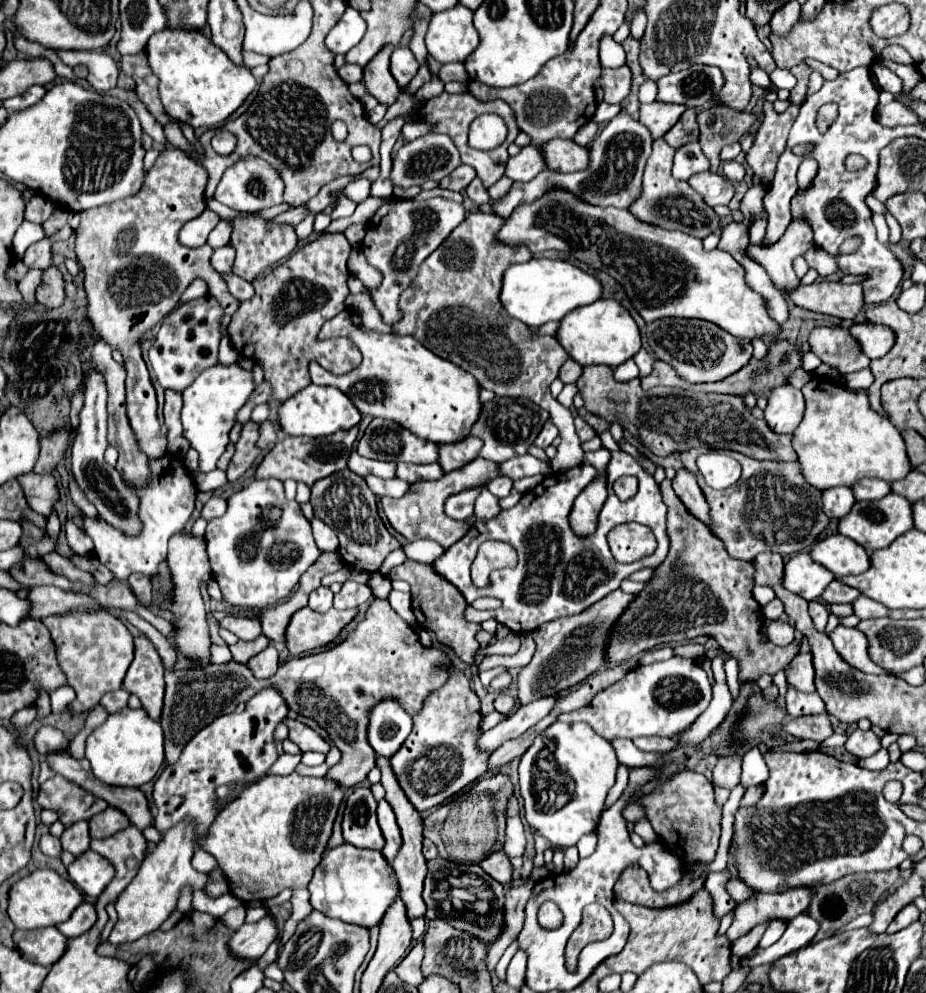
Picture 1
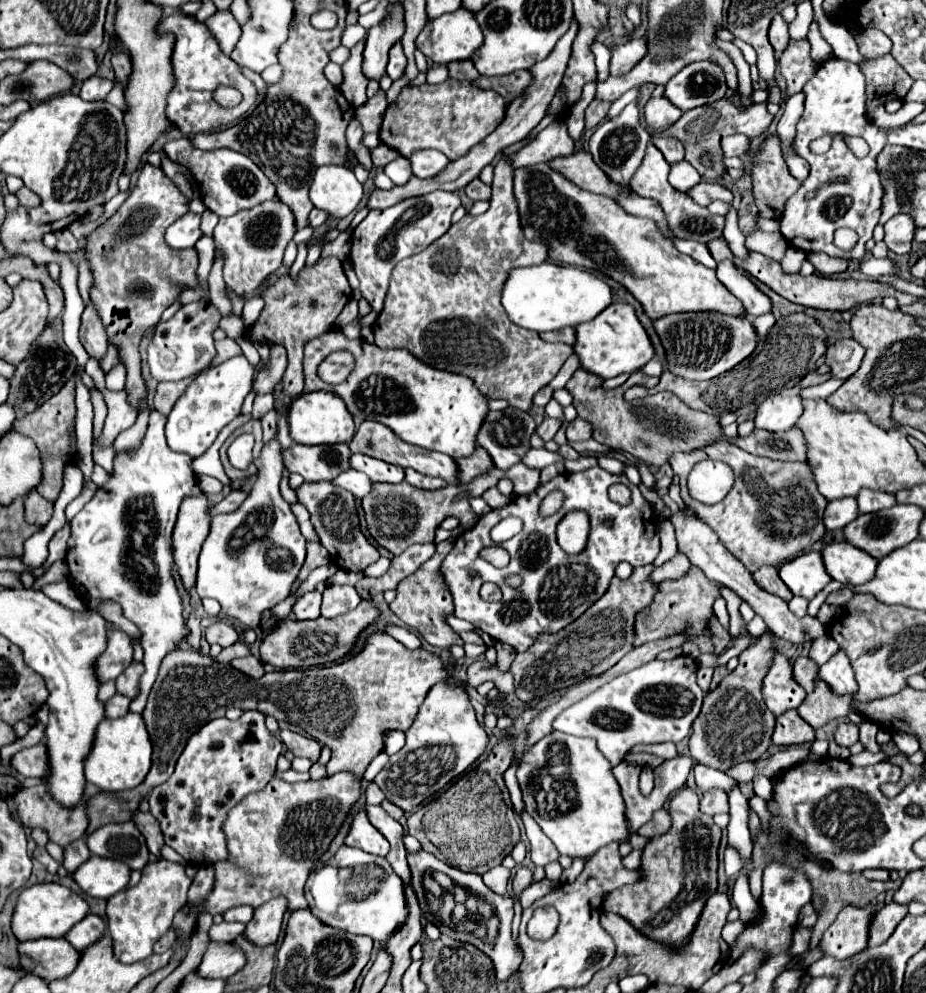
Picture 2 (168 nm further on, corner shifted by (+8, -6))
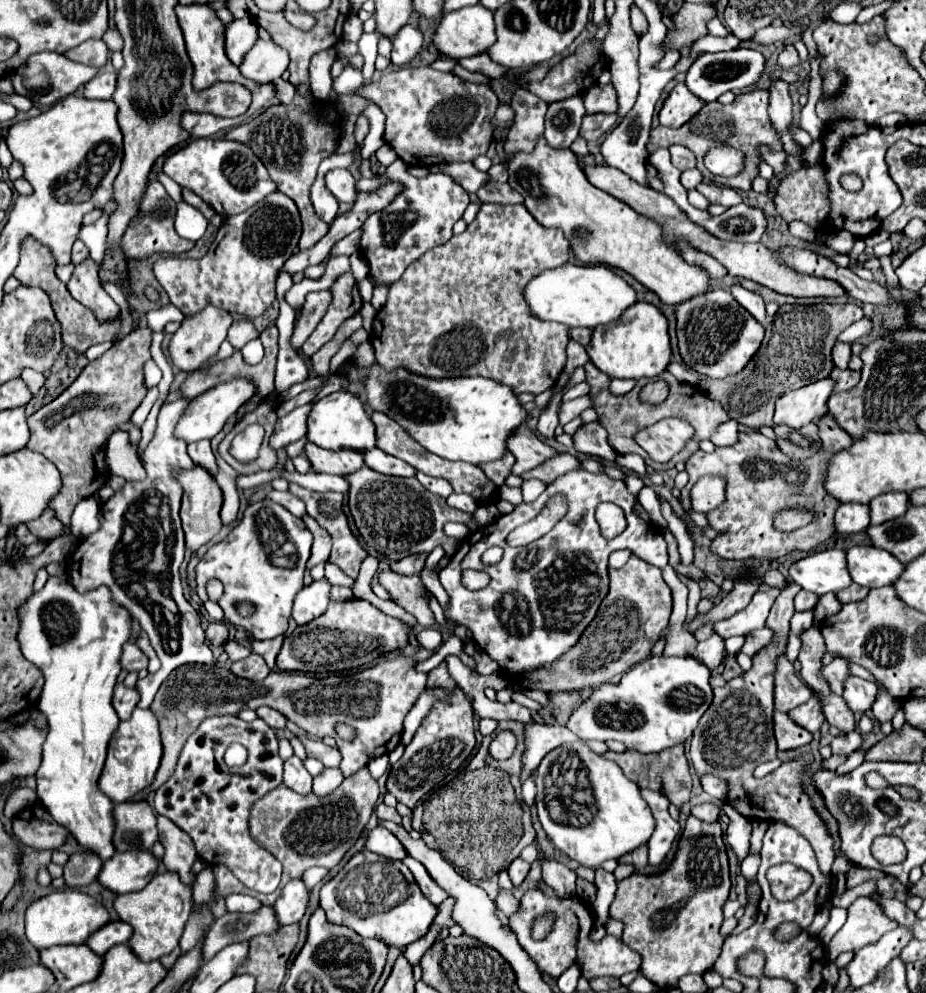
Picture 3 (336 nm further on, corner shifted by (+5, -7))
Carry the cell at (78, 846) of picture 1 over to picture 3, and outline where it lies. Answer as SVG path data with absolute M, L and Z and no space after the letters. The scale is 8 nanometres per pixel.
M82 850L82 852L76 852L68 858L68 862L64 866L64 880L72 888L86 886L96 880L100 868L102 868L100 856L96 856L94 852Z

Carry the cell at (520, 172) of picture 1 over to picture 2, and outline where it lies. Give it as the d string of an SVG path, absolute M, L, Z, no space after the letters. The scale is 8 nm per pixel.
M563 119L549 123L529 145L515 153L513 167L531 167L535 163L547 163L561 155L573 153L573 139L567 133Z

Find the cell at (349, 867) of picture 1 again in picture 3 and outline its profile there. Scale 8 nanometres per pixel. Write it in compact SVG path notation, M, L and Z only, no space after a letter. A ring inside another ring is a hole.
M368 850L356 852L332 880L324 882L324 886L320 888L320 906L324 908L330 922L338 926L348 926L364 938L378 938L384 944L396 946L396 948L404 948L414 940L418 940L420 936L424 936L438 914L438 908L422 896L410 870L400 860L388 860ZM402 892L408 892L408 896L404 898Z

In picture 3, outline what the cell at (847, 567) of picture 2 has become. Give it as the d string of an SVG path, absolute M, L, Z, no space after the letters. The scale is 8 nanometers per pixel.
M852 546L846 550L846 560L852 582L866 588L892 584L904 570L902 562L874 546Z

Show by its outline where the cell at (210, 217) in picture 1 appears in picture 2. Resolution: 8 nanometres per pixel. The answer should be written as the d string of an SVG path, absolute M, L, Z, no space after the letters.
M185 213L183 217L179 217L165 233L167 243L173 249L183 249L183 247L193 247L197 243L197 239L201 237L201 229L199 229L199 215L197 213Z

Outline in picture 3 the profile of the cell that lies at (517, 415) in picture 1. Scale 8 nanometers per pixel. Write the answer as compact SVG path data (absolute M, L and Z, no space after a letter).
M520 424L510 434L510 440L506 442L506 446L516 458L514 468L512 468L512 474L516 474L516 476L520 476L526 470L540 466L546 458L552 458L558 454L554 446L540 440L526 424Z

